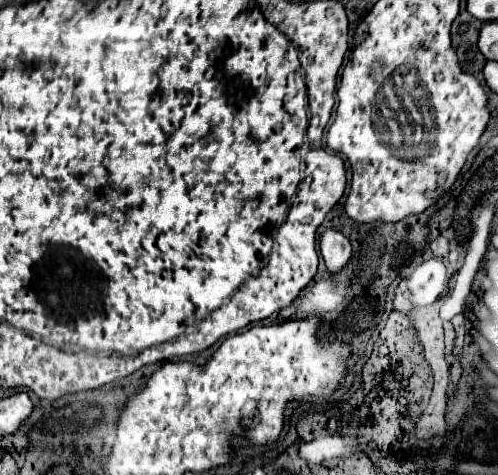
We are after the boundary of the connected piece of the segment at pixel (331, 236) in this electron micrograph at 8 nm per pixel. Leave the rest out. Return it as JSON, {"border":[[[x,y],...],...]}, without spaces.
{"border":[[[328,229],[320,239],[320,253],[330,273],[338,273],[350,259],[352,247],[350,241],[342,235],[342,231]]]}

